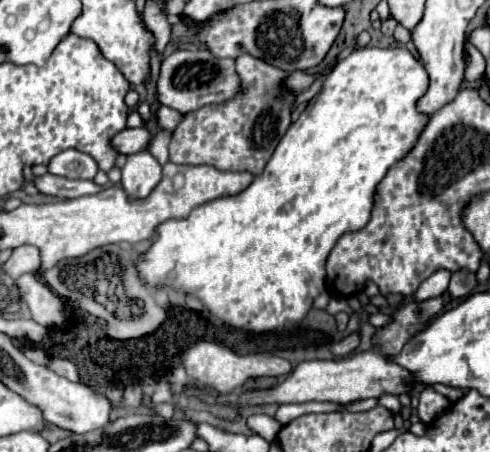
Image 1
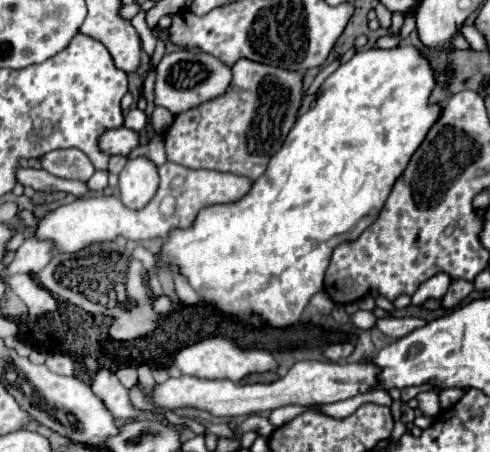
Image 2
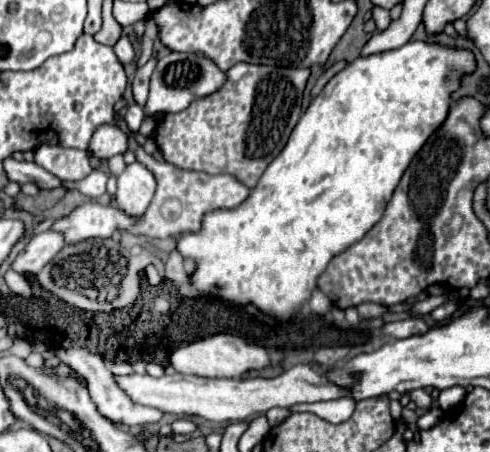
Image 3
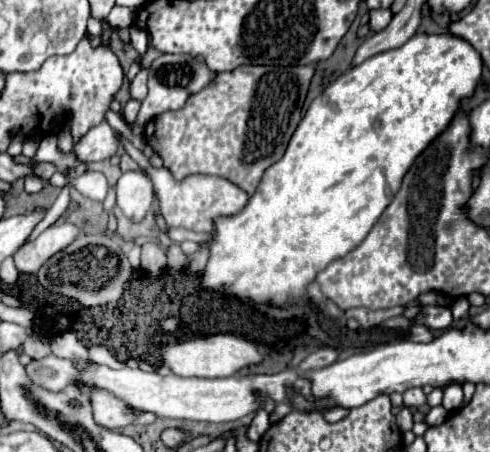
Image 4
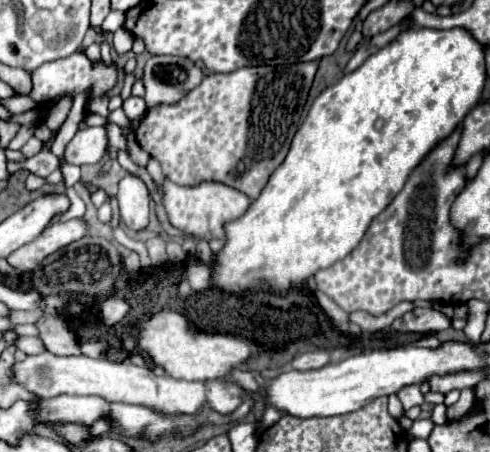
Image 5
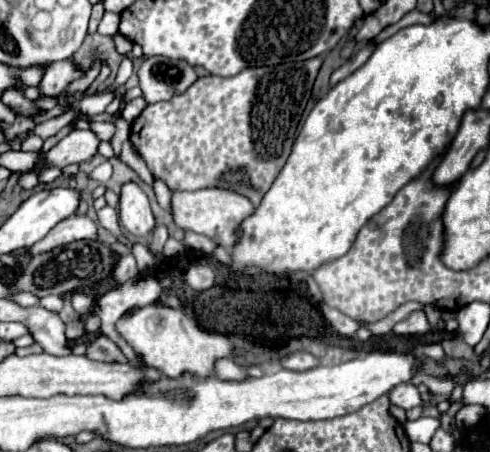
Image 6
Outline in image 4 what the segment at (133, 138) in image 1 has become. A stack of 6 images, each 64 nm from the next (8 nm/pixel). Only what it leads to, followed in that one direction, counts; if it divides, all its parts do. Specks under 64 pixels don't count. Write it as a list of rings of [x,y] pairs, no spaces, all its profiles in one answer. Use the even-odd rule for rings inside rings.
[[[108,122],[98,124],[96,128],[90,128],[86,136],[78,144],[74,144],[74,152],[84,162],[98,162],[112,158],[120,148],[118,134],[110,128]]]

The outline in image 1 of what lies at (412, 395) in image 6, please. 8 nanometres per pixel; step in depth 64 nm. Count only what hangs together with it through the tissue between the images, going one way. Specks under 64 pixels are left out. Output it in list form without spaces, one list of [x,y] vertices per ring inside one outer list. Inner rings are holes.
[[[426,388],[422,394],[420,394],[420,404],[416,408],[418,412],[418,418],[424,422],[424,424],[430,424],[432,420],[436,420],[436,416],[442,416],[442,412],[450,406],[448,398],[438,394],[434,388]]]

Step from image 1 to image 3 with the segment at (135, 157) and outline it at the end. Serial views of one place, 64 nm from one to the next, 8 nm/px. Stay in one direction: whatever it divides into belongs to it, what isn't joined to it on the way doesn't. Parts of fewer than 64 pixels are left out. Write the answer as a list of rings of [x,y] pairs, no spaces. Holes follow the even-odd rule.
[[[132,162],[118,176],[116,204],[130,216],[140,216],[156,192],[154,174],[140,162]]]

